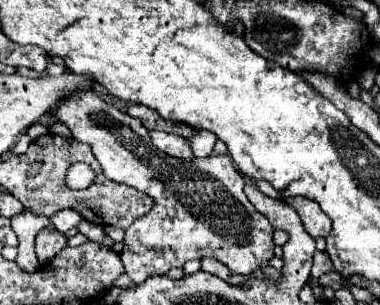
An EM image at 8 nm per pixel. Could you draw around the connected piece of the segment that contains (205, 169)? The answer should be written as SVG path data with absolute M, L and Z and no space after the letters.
M78 91L64 97L56 107L50 109L50 115L56 121L64 123L72 131L76 141L88 143L92 147L94 157L100 161L102 171L108 179L116 183L126 183L154 197L152 211L136 219L132 227L126 229L126 237L124 237L122 263L128 277L136 285L152 275L162 275L172 267L182 267L190 259L214 257L234 273L248 275L274 257L274 241L272 241L274 227L260 211L256 211L256 207L244 195L246 181L242 173L236 169L236 165L232 165L232 159L228 155L212 155L206 159L192 157L192 161L180 161L176 157L168 157L166 153L160 153L160 149L152 145L148 129L142 125L140 119L134 119L122 113L120 109L116 109L112 103L106 103L96 91Z

